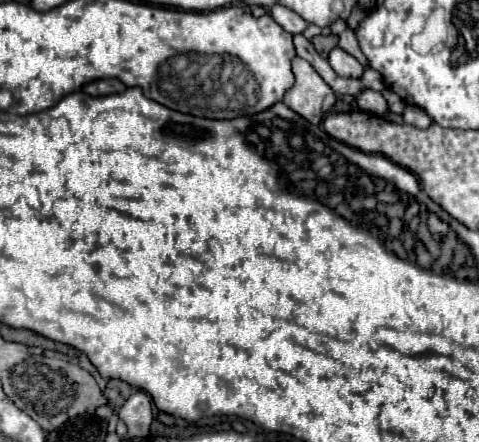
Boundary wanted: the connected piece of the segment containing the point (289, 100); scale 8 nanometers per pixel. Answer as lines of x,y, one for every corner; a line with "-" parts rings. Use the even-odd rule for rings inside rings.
293,59
293,73
295,85
287,91
283,103
309,123
319,125
323,117
329,113
329,109
335,105
337,97
333,89
319,77
319,73
305,59

